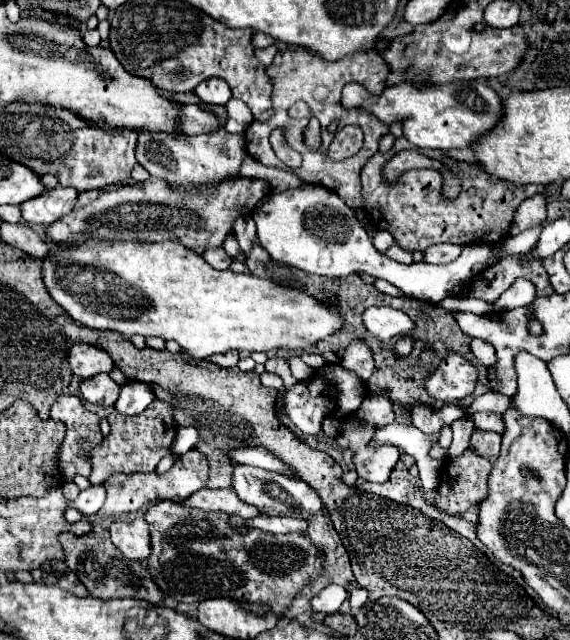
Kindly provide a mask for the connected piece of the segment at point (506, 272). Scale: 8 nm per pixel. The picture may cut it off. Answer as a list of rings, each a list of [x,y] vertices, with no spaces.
[[[531,249],[529,253],[507,255],[507,257],[497,259],[493,265],[489,265],[489,267],[485,267],[485,269],[481,271],[481,279],[475,279],[473,287],[467,287],[465,293],[483,293],[483,299],[485,299],[485,301],[495,303],[495,301],[501,297],[501,293],[503,293],[505,289],[509,289],[509,285],[511,285],[517,277],[525,277],[525,279],[533,281],[535,287],[537,287],[539,297],[541,297],[541,295],[549,295],[549,293],[553,293],[553,287],[549,285],[549,277],[547,277],[545,267],[543,267],[543,259],[531,259],[531,257],[529,257],[531,253],[533,253],[533,249]]]

